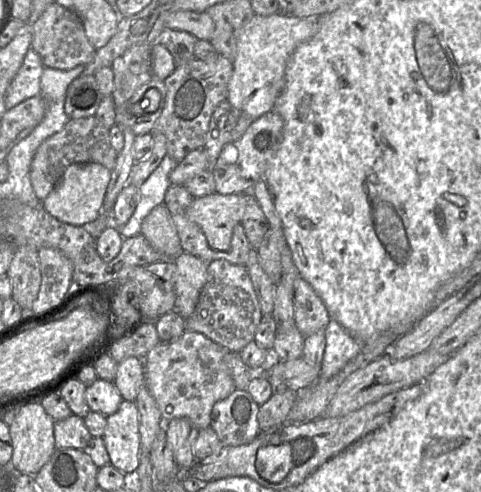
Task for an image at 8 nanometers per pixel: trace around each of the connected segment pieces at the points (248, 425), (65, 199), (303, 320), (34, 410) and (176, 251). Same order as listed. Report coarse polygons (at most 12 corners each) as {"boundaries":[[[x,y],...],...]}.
{"boundaries":[[[238,389],[214,404],[210,426],[223,447],[260,433],[259,407]],[[66,168],[42,201],[58,220],[89,227],[101,213],[112,171]],[[301,276],[294,281],[295,324],[304,337],[331,317]],[[41,403],[21,405],[9,426],[11,467],[35,476],[56,450]],[[164,203],[143,219],[141,235],[165,259],[184,252]]]}

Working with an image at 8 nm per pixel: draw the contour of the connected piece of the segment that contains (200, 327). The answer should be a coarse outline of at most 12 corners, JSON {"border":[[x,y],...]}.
{"border":[[207,264],[186,330],[240,353],[263,316],[245,266]]}

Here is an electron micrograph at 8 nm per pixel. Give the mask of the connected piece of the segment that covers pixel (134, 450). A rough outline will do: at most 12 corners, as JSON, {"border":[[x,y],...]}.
{"border":[[123,400],[102,436],[110,465],[137,471],[139,412]]}

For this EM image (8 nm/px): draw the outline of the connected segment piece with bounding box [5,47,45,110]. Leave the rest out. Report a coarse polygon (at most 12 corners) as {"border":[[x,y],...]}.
{"border":[[30,47],[7,89],[7,110],[40,94],[45,66]]}

